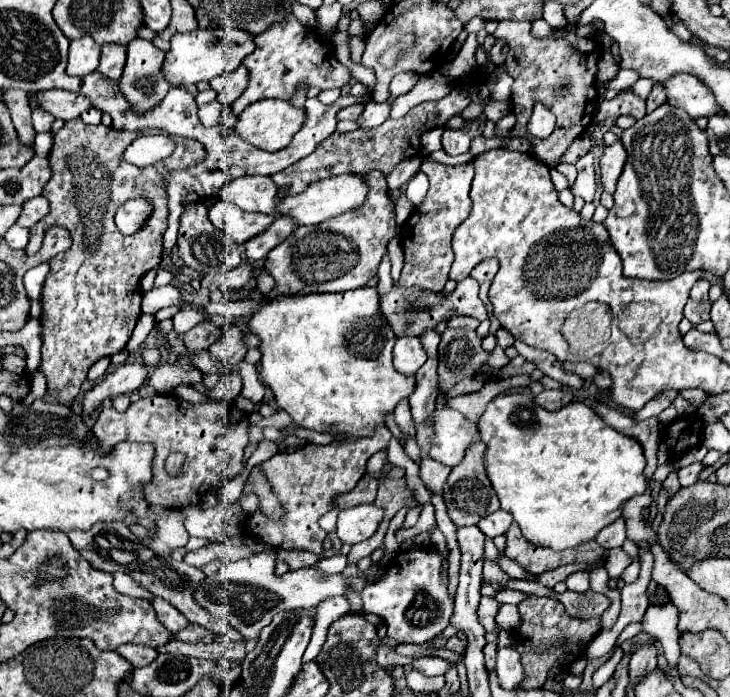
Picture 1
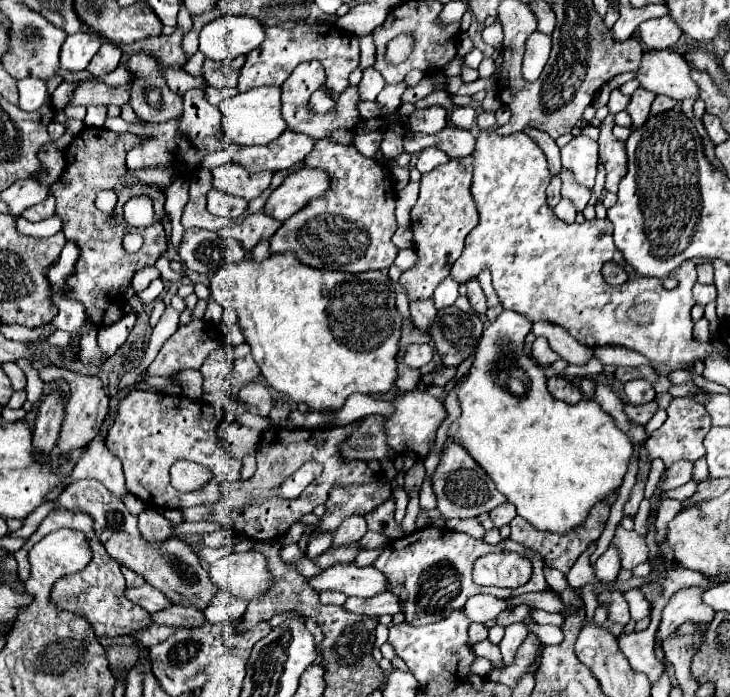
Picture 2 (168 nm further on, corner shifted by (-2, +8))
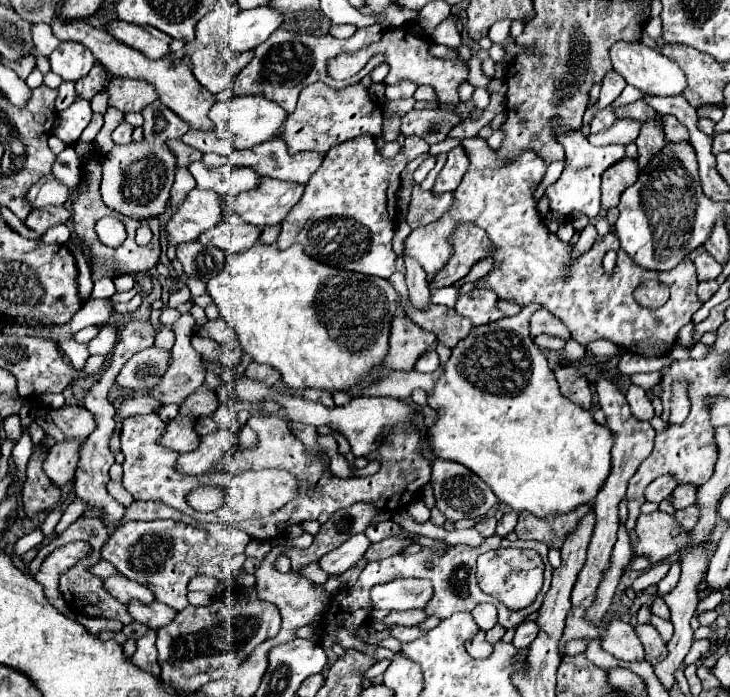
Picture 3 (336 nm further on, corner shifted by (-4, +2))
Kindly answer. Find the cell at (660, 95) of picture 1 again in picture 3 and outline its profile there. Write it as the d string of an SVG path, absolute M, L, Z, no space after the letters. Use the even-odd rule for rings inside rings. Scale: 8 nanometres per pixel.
M670 114L662 116L662 124L664 124L664 136L672 142L680 142L680 140L688 140L688 130L680 124L678 118L672 118Z

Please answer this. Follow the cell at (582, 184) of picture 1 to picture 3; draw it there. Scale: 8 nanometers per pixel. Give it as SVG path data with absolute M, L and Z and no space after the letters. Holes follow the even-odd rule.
M558 118L552 124L556 126L558 142L566 150L566 168L560 180L546 188L546 194L550 198L550 208L562 212L564 216L576 210L576 212L584 212L588 218L596 218L602 208L600 206L600 176L608 166L624 158L624 146L592 146L580 130L564 132Z

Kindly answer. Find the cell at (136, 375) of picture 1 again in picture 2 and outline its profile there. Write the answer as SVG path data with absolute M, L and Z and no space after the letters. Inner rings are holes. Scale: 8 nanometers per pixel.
M53 365L39 369L39 374L44 382L56 381L57 378L62 378L70 384L70 398L66 402L66 418L62 420L60 440L56 442L56 450L54 450L58 456L68 456L76 448L84 448L86 444L90 444L96 438L96 434L102 426L102 420L108 414L106 400L104 400L106 394L102 390L100 380L92 378L92 376L80 376L80 374L74 374L70 370L64 370L64 368Z

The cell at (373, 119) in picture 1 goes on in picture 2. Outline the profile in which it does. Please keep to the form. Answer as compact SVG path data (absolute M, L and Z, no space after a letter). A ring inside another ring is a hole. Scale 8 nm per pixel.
M400 82L396 86L384 86L384 90L378 94L376 102L386 110L386 114L394 114L400 106L400 96L406 90L406 82Z

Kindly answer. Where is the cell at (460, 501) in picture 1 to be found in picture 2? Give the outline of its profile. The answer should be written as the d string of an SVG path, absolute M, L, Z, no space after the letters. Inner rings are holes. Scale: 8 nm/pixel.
M448 444L448 448L442 454L442 460L432 476L432 488L438 498L436 508L444 518L472 518L480 516L484 512L494 510L502 502L506 502L506 496L500 494L494 486L494 482L486 476L486 472L474 462L474 458L460 448L460 444Z

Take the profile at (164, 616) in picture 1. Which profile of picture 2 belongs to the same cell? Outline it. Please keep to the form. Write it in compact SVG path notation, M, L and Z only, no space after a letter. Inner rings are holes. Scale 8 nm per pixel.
M144 584L140 588L126 588L124 594L128 600L132 600L134 604L142 606L148 612L158 612L158 610L168 608L172 604L158 588L152 588L150 584Z

